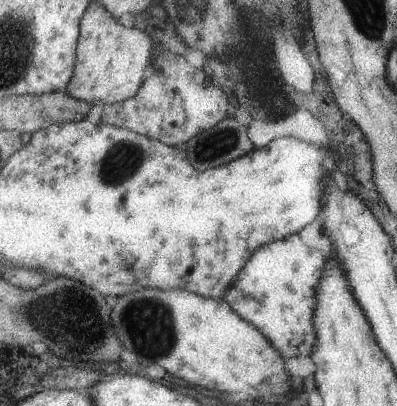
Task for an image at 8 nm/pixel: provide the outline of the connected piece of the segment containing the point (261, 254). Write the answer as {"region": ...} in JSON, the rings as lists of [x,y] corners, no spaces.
{"region":[[[299,233],[270,242],[255,252],[223,300],[263,332],[284,358],[311,356],[317,346],[315,298],[329,259],[319,248],[307,245]]]}

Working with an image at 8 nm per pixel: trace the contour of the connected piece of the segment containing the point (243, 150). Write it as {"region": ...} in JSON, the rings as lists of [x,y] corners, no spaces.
{"region":[[[224,118],[209,130],[199,132],[195,140],[189,140],[187,154],[197,170],[211,170],[225,166],[255,150],[247,126],[235,118]]]}

